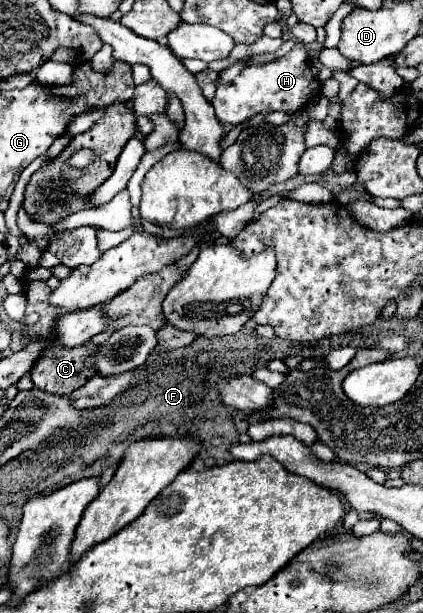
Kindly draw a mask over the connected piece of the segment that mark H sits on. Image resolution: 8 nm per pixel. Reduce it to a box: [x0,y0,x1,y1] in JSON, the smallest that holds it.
[212,43,320,125]

